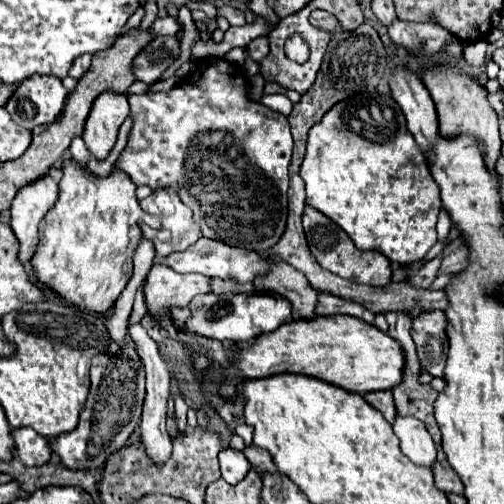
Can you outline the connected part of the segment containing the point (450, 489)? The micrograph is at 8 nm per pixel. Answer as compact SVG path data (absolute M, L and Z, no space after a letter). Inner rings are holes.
M437 461L433 465L433 475L435 475L435 485L443 491L443 493L457 493L463 495L463 483L459 479L459 475L453 471L453 467L447 461Z

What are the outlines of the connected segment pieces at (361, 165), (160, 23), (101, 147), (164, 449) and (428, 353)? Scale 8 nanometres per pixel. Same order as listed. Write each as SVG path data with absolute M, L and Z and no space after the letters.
M377 91L357 93L333 105L323 121L311 127L307 153L299 173L305 181L307 205L333 219L355 241L357 249L379 251L387 259L407 265L421 261L435 245L435 223L441 209L439 185L433 183L425 157L407 131L403 111L391 97L383 97Z
M167 15L167 17L163 17L163 19L157 19L157 21L151 25L151 31L157 33L157 35L173 35L173 33L177 33L179 29L181 29L181 23L179 23L175 17L171 17L171 15Z
M105 91L101 97L97 97L97 101L93 101L93 109L85 121L83 139L97 159L105 159L113 149L117 131L127 115L129 101L125 93Z
M137 323L137 325L131 325L129 327L129 335L131 339L135 341L137 345L137 353L145 365L145 371L147 371L147 395L145 395L145 405L143 405L143 417L141 417L141 441L147 449L147 453L157 461L165 461L165 457L169 457L171 453L171 437L165 429L165 419L167 419L167 399L169 399L169 371L167 371L167 365L165 361L161 359L159 355L159 347L157 343L147 335L147 331Z
M421 311L413 319L413 341L421 357L421 369L435 377L441 377L447 361L447 317L443 311Z

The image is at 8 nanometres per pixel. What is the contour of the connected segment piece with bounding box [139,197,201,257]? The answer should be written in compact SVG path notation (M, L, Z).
M153 197L143 199L141 207L143 207L143 211L161 217L159 229L151 229L149 225L139 223L143 237L147 237L155 245L157 257L167 257L175 251L185 251L201 237L199 225L193 223L193 219L191 219L191 209L185 207L179 201L179 197L177 197L177 211L173 211L173 213L161 213L161 209L157 207Z

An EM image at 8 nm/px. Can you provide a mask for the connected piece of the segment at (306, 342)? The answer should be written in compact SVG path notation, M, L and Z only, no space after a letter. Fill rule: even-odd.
M339 315L313 317L313 321L297 319L281 329L275 329L269 335L261 335L255 345L241 349L235 355L235 361L227 365L229 381L223 383L219 393L225 397L233 397L237 375L245 379L257 379L285 371L311 375L327 383L339 385L345 391L365 395L371 391L393 389L403 381L405 353L403 347L393 341L393 337L379 331L375 325L359 321L357 317Z

